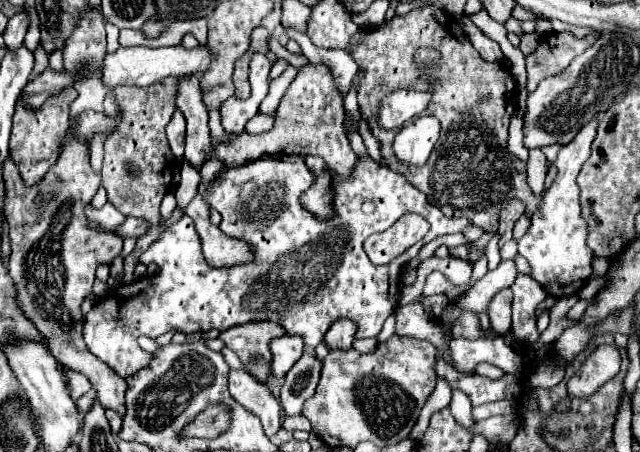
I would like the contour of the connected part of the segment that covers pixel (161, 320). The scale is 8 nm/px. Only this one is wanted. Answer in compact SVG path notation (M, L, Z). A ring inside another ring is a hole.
M259 159L259 161L251 161L251 163L245 163L245 165L241 165L241 167L231 167L231 169L223 171L223 173L219 171L211 181L201 181L201 183L199 183L201 195L205 197L205 201L209 203L209 207L215 207L215 209L223 215L223 221L221 221L219 229L221 229L225 235L229 235L229 237L243 239L243 241L255 245L255 249L257 249L255 261L253 261L253 263L247 263L247 265L239 265L239 267L221 267L221 269L207 267L207 265L205 265L205 267L197 267L197 265L201 265L201 263L205 261L205 257L203 257L203 251L201 251L201 245L199 245L199 235L197 235L197 231L195 231L195 227L193 227L193 219L189 219L189 217L185 215L181 221L177 221L177 223L173 223L171 227L167 227L167 229L161 233L159 241L155 241L155 243L141 255L141 263L155 263L158 267L157 273L151 275L151 277L147 277L147 279L137 279L137 281L131 283L131 285L121 285L121 287L117 287L115 293L111 291L105 299L99 301L99 305L95 305L95 307L89 311L89 321L85 323L85 333L83 333L89 351L91 351L93 355L97 355L101 361L105 361L113 371L117 371L117 375L129 377L129 375L133 375L135 371L147 367L147 363L153 359L153 355L147 355L147 353L137 345L137 337L139 337L139 335L159 337L159 335L163 335L163 333L167 333L167 331L173 331L173 329L183 331L183 333L197 333L197 331L209 331L209 329L225 331L227 327L233 327L233 325L243 325L243 323L249 323L249 321L265 321L265 319L269 319L269 321L275 321L275 323L283 325L283 327L287 329L289 335L301 335L303 341L305 341L305 345L307 345L309 349L315 349L317 343L319 343L319 341L323 339L323 335L327 333L327 329L331 327L331 323L337 321L337 319L341 319L341 317L345 317L345 319L351 319L351 321L357 323L357 337L377 337L379 331L381 331L381 327L383 327L383 323L385 323L385 319L387 319L387 317L395 311L395 307L397 307L399 289L401 289L401 281L399 281L399 271L401 271L401 267L407 265L409 261L419 253L419 249L421 249L425 243L429 243L431 239L435 239L435 237L439 237L439 235L461 233L463 227L469 225L469 221L467 221L465 217L461 217L461 219L445 217L445 215L441 213L441 209L429 205L429 203L427 203L427 197L425 197L421 191L417 191L407 179L403 179L403 177L397 175L397 173L389 173L389 169L383 169L383 167L377 165L373 159L359 159L357 167L353 169L353 175L333 181L333 193L335 193L335 197L333 197L333 207L335 207L335 215L333 215L331 219L323 219L323 221L321 221L321 219L317 219L315 215L311 215L309 211L303 211L301 205L297 203L301 191L305 191L311 183L313 183L313 175L311 175L311 171L307 169L307 165L305 165L303 161L281 161L281 159ZM407 213L419 213L421 217L425 217L425 219L429 221L429 225L431 225L429 233L427 233L419 243L415 243L410 249L407 249L407 251L395 258L389 265L379 265L379 267L365 265L365 267L363 267L363 255L365 255L363 241L365 241L369 235L373 235L373 233L379 233L379 231L389 229L399 217L403 217L403 215L407 215Z

